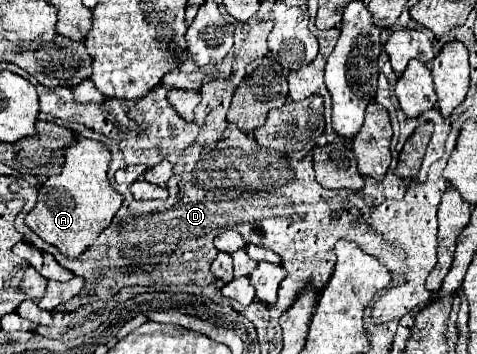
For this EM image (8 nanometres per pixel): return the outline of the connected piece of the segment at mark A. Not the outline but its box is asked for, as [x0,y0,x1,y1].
[25,138,123,258]

